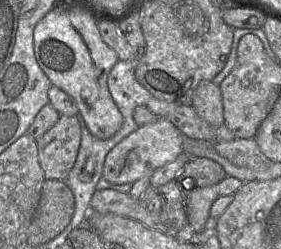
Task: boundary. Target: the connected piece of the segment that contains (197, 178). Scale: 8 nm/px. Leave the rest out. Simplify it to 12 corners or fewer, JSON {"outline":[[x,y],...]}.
{"outline":[[190,158],[175,178],[183,198],[217,185],[223,168],[208,158]]}

